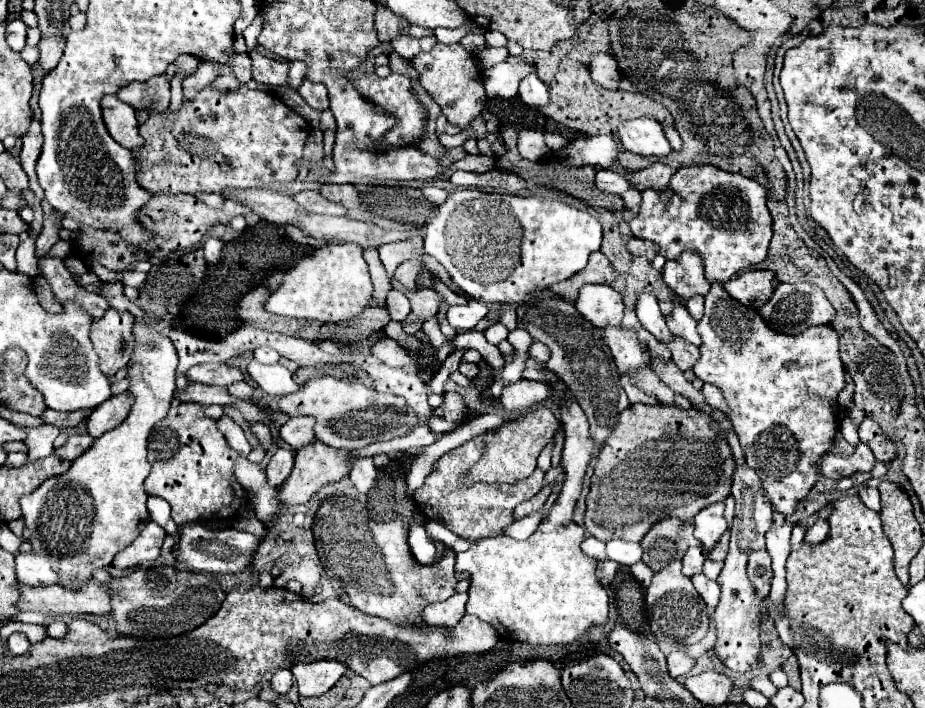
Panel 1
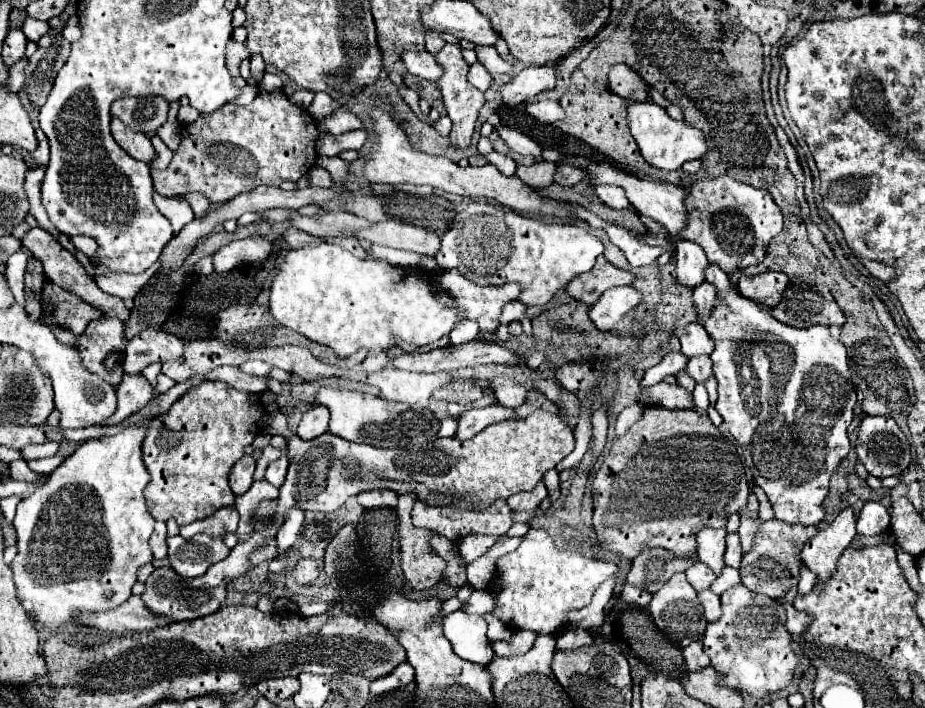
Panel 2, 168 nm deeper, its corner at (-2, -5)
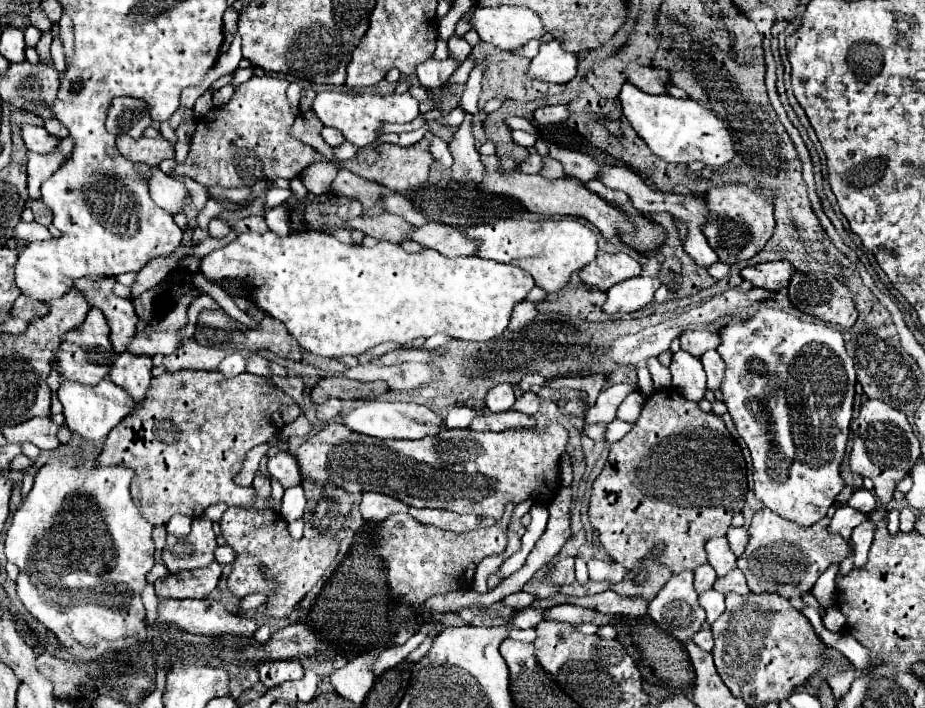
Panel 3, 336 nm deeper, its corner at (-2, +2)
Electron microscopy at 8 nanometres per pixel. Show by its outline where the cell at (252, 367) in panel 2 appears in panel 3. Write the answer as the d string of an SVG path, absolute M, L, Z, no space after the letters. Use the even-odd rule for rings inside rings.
M238 352L226 356L222 360L222 364L218 366L218 372L222 372L228 378L232 378L232 376L236 376L240 372L246 372L246 358L242 354L238 354Z

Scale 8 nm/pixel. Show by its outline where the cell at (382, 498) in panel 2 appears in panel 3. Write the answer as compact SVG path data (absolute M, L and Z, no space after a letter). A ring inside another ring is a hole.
M364 492L362 494L362 502L360 502L360 512L362 512L364 520L382 522L390 514L408 512L408 506L404 502L400 502L398 498L392 498L392 496L386 496L386 494Z

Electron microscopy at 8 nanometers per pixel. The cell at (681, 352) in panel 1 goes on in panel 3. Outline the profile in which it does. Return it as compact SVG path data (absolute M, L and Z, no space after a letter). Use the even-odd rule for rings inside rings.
M708 350L700 356L704 372L708 376L708 388L710 390L718 390L720 382L722 382L722 374L724 374L724 362L720 358L720 354L716 350Z

